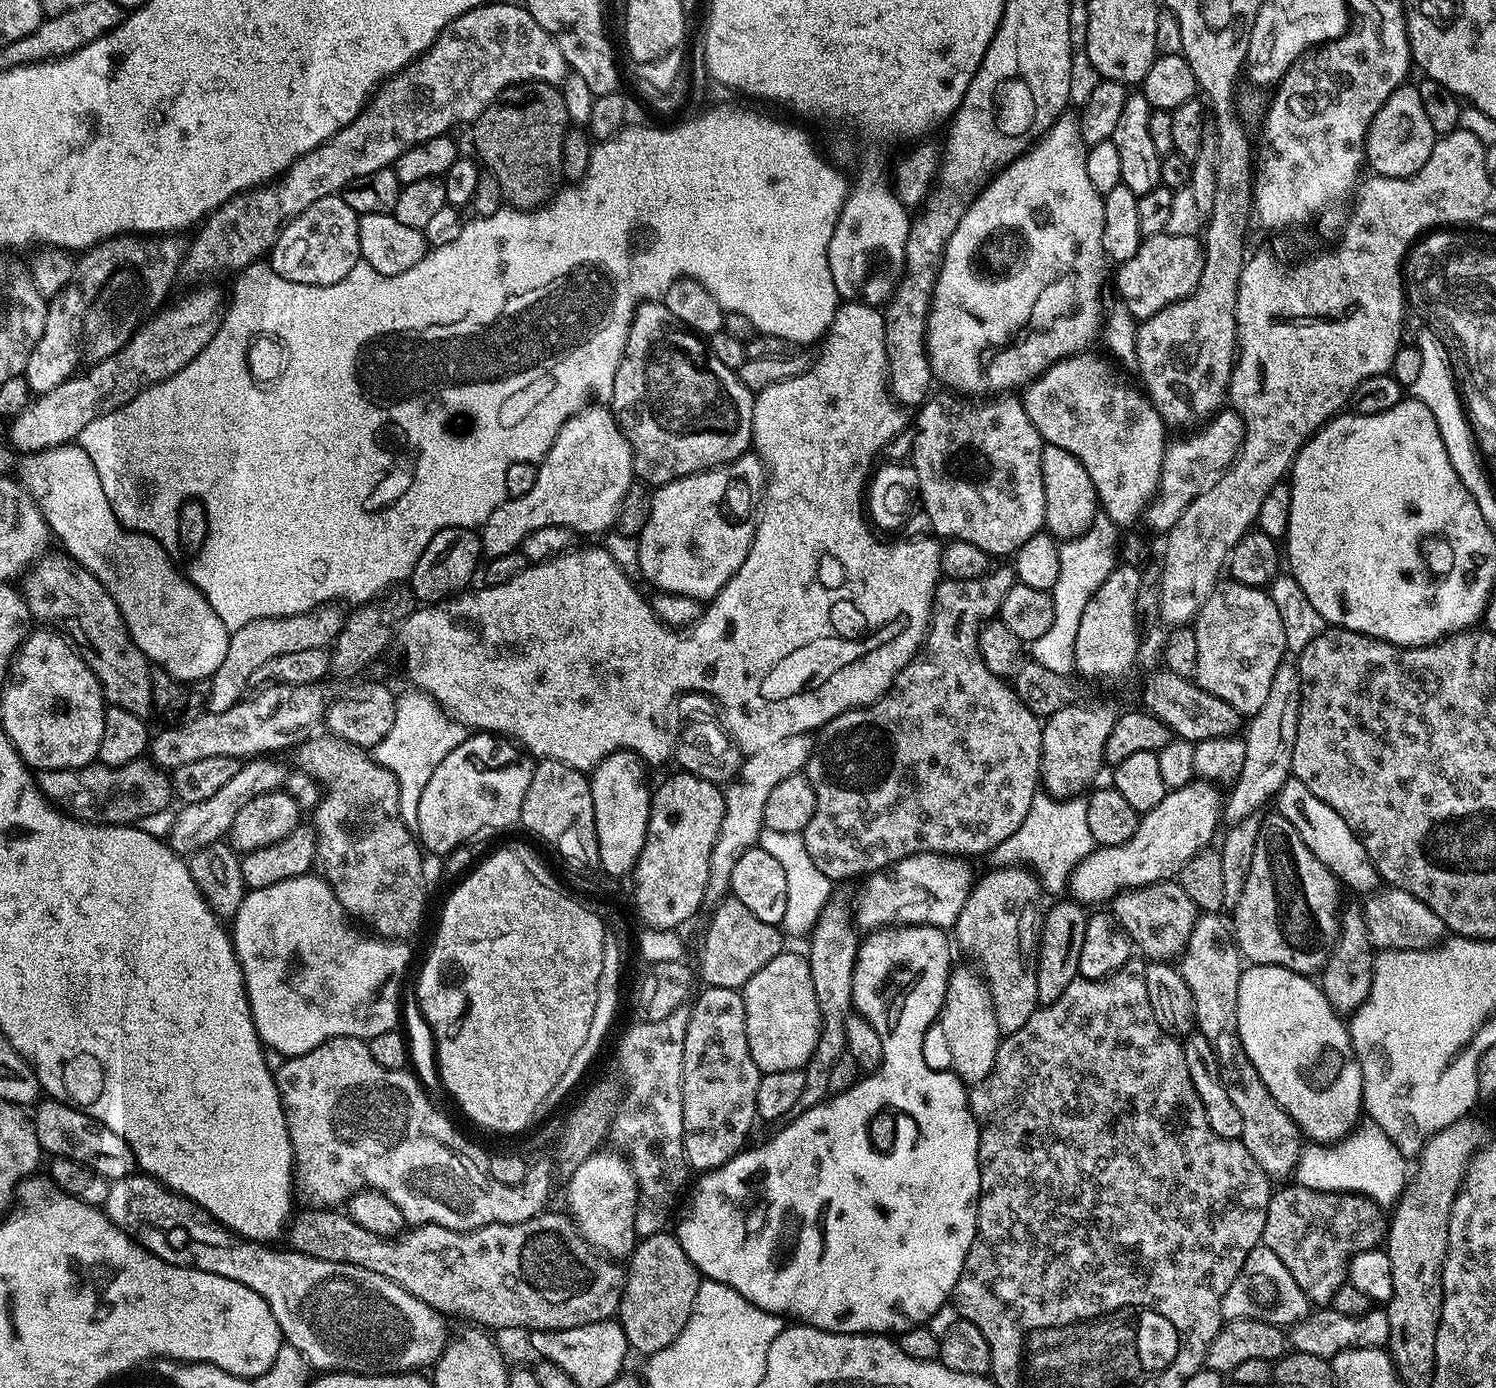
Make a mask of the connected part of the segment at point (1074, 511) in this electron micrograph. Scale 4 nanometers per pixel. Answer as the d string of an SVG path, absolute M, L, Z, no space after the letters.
M1045 444L1042 450L1042 486L1044 487L1044 528L1061 541L1072 540L1073 537L1082 535L1098 514L1096 487L1094 482L1090 482L1090 474L1086 474L1082 462L1078 462L1078 458L1074 458L1074 454L1070 454L1062 446Z

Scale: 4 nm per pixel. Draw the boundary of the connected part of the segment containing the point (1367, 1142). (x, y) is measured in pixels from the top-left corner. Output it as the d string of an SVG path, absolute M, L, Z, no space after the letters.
M1371 1122L1365 1125L1333 1146L1305 1147L1294 1169L1295 1183L1325 1194L1355 1194L1371 1200L1381 1209L1391 1209L1404 1192L1410 1164L1381 1128Z

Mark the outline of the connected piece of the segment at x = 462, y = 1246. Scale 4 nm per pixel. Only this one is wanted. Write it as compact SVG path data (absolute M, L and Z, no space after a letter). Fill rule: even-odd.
M312 1210L316 1212L308 1212L300 1221L297 1219L291 1225L290 1236L292 1232L291 1247L295 1251L300 1252L303 1256L313 1256L319 1260L326 1262L346 1262L354 1266L362 1266L366 1270L374 1270L374 1274L382 1274L382 1278L390 1278L390 1282L394 1282L398 1286L402 1286L402 1290L406 1290L410 1294L414 1294L414 1298L418 1298L422 1302L426 1302L431 1308L441 1314L449 1314L448 1312L458 1312L462 1316L466 1316L467 1321L473 1322L475 1325L485 1329L492 1328L524 1328L523 1330L543 1330L545 1332L557 1332L563 1328L577 1328L578 1326L586 1326L594 1322L602 1322L603 1320L613 1319L619 1313L620 1300L624 1297L624 1281L626 1272L623 1267L620 1268L615 1264L615 1259L607 1260L604 1256L599 1256L586 1241L580 1237L580 1232L575 1228L571 1215L563 1216L560 1212L551 1212L545 1210L538 1216L531 1216L526 1222L518 1222L517 1224L491 1224L490 1226L482 1226L475 1228L469 1232L455 1232L449 1228L443 1228L437 1224L418 1224L409 1227L407 1230L399 1234L381 1234L371 1232L362 1226L358 1226L358 1222L354 1222L351 1216L340 1210Z

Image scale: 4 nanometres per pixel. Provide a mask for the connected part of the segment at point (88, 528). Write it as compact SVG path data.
M77 443L59 444L57 448L47 448L41 452L30 452L23 457L24 462L20 466L19 483L30 495L32 501L40 507L40 513L44 515L44 521L48 523L49 533L53 537L60 539L60 544L65 553L77 560L79 564L86 570L90 570L90 574L94 574L94 578L98 578L98 582L102 582L102 586L106 586L106 590L110 594L110 598L114 598L114 602L118 606L118 610L122 614L122 618L126 622L126 626L130 630L130 634L134 638L134 642L138 646L138 650L142 650L145 658L155 667L164 668L172 677L181 682L189 682L188 680L204 680L207 681L218 670L218 666L222 666L222 658L226 658L226 646L228 645L228 637L230 630L222 622L222 618L218 618L218 614L214 614L214 610L210 606L210 602L194 585L183 571L172 565L173 557L168 551L162 547L154 538L154 536L145 536L143 531L129 532L127 527L117 519L114 514L110 502L106 498L106 490L102 490L102 478L98 478L98 470L94 470L94 462L90 462L90 456L82 450Z

